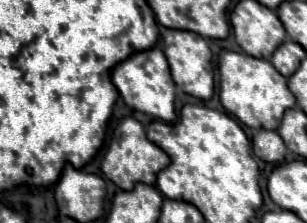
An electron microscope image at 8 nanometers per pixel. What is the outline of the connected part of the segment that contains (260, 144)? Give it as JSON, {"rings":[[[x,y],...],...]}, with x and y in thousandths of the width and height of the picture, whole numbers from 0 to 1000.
{"rings":[[[840,583],[821,628],[821,664],[827,691],[873,735],[912,735],[932,709],[925,628],[906,610],[899,583]]]}

